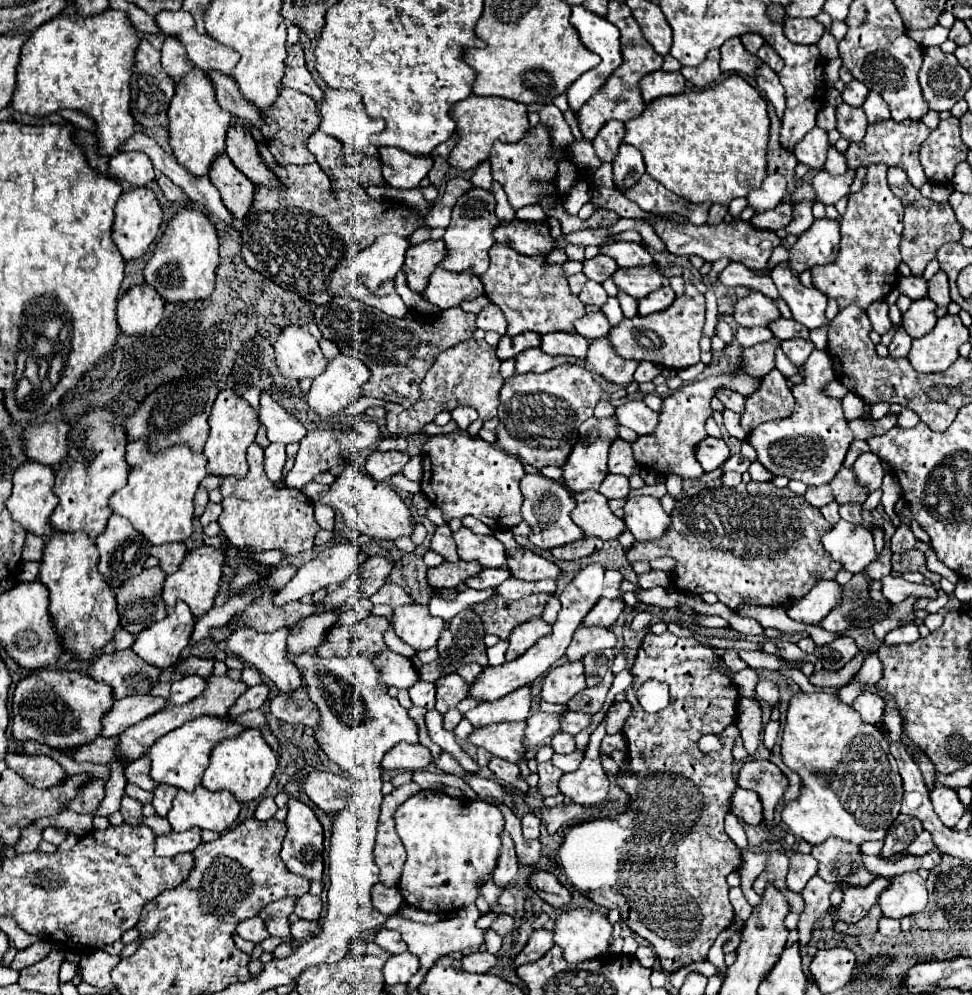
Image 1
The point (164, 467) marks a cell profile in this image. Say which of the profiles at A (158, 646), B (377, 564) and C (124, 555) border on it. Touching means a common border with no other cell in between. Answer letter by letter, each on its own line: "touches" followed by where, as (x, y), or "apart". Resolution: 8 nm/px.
A: apart
B: apart
C: touches (134, 527)

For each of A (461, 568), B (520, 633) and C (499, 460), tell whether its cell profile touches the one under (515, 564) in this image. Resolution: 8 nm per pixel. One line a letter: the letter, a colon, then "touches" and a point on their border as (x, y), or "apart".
A: apart
B: apart
C: touches (502, 528)

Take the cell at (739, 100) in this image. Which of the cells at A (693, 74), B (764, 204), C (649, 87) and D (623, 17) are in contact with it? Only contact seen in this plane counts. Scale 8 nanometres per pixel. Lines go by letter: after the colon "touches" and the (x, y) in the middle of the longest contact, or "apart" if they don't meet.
A: touches (705, 87)
B: touches (757, 188)
C: touches (666, 95)
D: touches (639, 115)

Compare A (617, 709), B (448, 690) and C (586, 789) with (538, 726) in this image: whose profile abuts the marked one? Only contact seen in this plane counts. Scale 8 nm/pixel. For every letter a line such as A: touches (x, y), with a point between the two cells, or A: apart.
A: apart
B: apart
C: apart

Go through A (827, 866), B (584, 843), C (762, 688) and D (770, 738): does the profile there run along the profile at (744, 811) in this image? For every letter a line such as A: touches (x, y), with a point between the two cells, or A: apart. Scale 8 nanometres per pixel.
A: apart
B: touches (730, 798)
C: apart
D: apart

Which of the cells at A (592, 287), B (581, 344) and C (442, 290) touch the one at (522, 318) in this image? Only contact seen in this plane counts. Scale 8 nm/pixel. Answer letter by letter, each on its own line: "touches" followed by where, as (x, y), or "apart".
A: touches (580, 300)
B: touches (558, 330)
C: touches (482, 284)

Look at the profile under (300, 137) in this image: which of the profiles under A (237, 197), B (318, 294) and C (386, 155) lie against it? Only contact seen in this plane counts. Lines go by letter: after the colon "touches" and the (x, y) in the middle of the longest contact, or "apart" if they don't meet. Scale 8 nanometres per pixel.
A: apart
B: touches (295, 164)
C: apart

